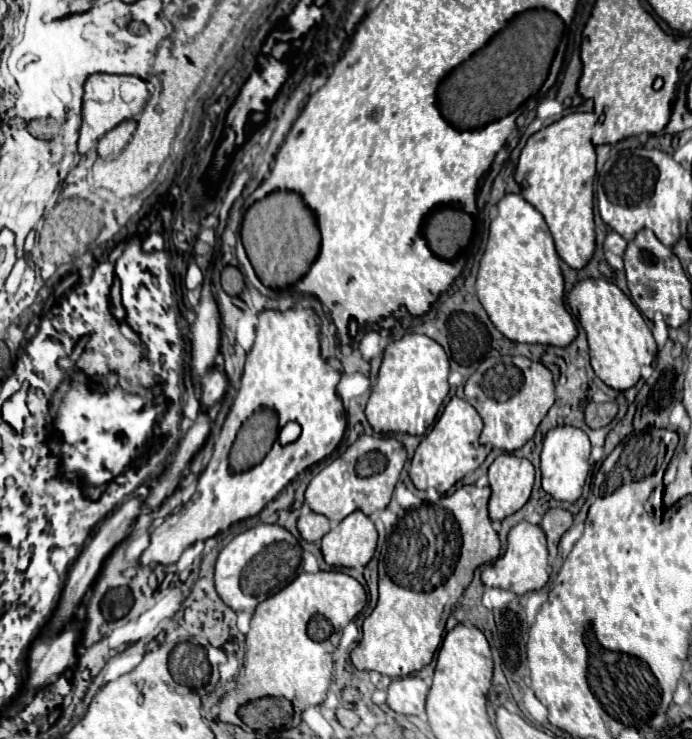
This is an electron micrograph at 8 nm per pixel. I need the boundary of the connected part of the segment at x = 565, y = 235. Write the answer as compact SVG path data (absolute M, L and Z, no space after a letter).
M574 112L542 128L528 138L514 180L522 188L520 196L530 202L546 220L558 256L574 270L584 268L594 256L594 176L596 152L590 142L596 114Z

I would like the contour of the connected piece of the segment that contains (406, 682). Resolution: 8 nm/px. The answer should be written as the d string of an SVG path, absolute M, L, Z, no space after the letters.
M418 676L396 678L388 686L388 708L404 716L420 716L424 712L428 686Z

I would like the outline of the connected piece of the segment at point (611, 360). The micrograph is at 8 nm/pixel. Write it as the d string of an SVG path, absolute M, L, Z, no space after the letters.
M602 278L580 280L568 294L568 306L578 310L578 320L588 336L590 362L596 376L614 390L632 388L640 380L642 366L652 364L656 358L656 342L640 310L616 284Z

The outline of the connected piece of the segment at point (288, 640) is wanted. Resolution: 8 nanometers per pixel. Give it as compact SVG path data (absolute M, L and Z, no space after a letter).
M316 572L316 574L298 574L294 582L290 582L286 588L282 588L278 594L266 598L256 608L250 630L246 634L246 656L244 656L244 672L238 678L240 684L240 698L244 702L256 700L256 698L268 698L278 696L292 702L296 716L310 708L318 706L326 700L328 686L332 682L332 654L338 648L340 636L344 626L364 608L366 604L366 592L360 582L356 582L352 576L344 572Z

